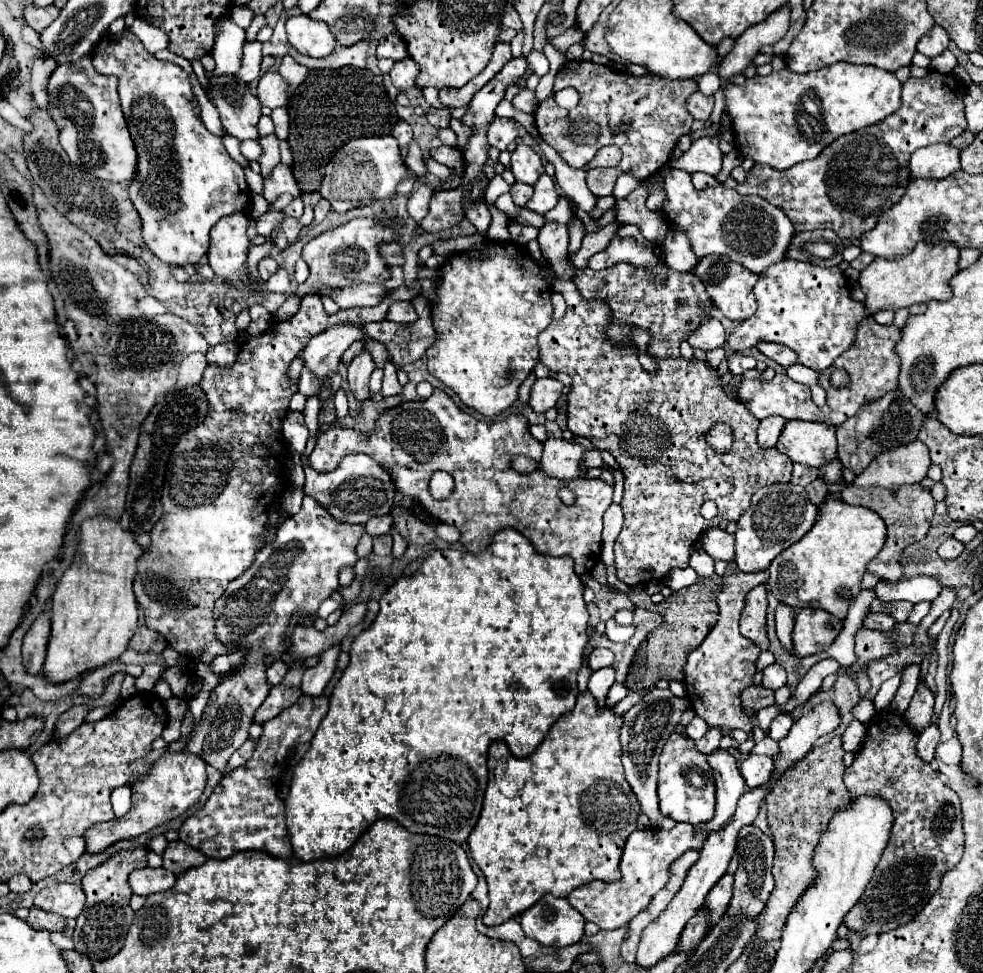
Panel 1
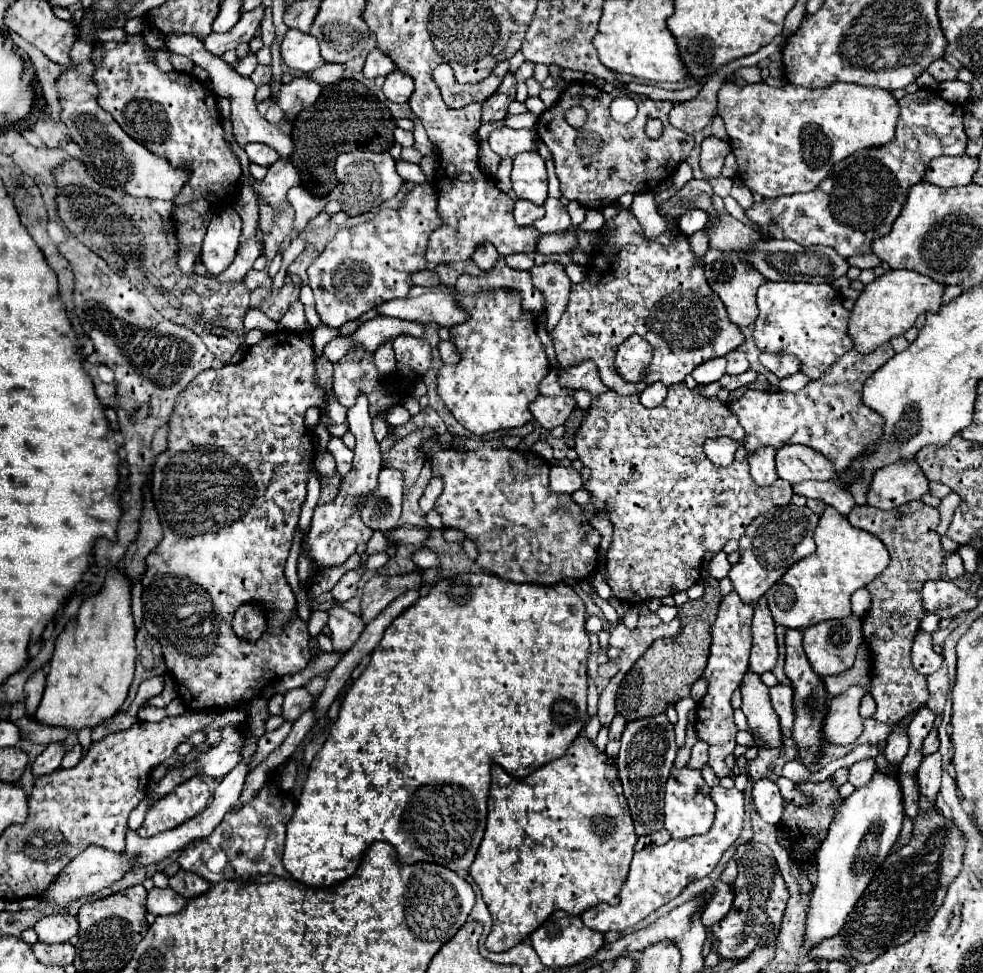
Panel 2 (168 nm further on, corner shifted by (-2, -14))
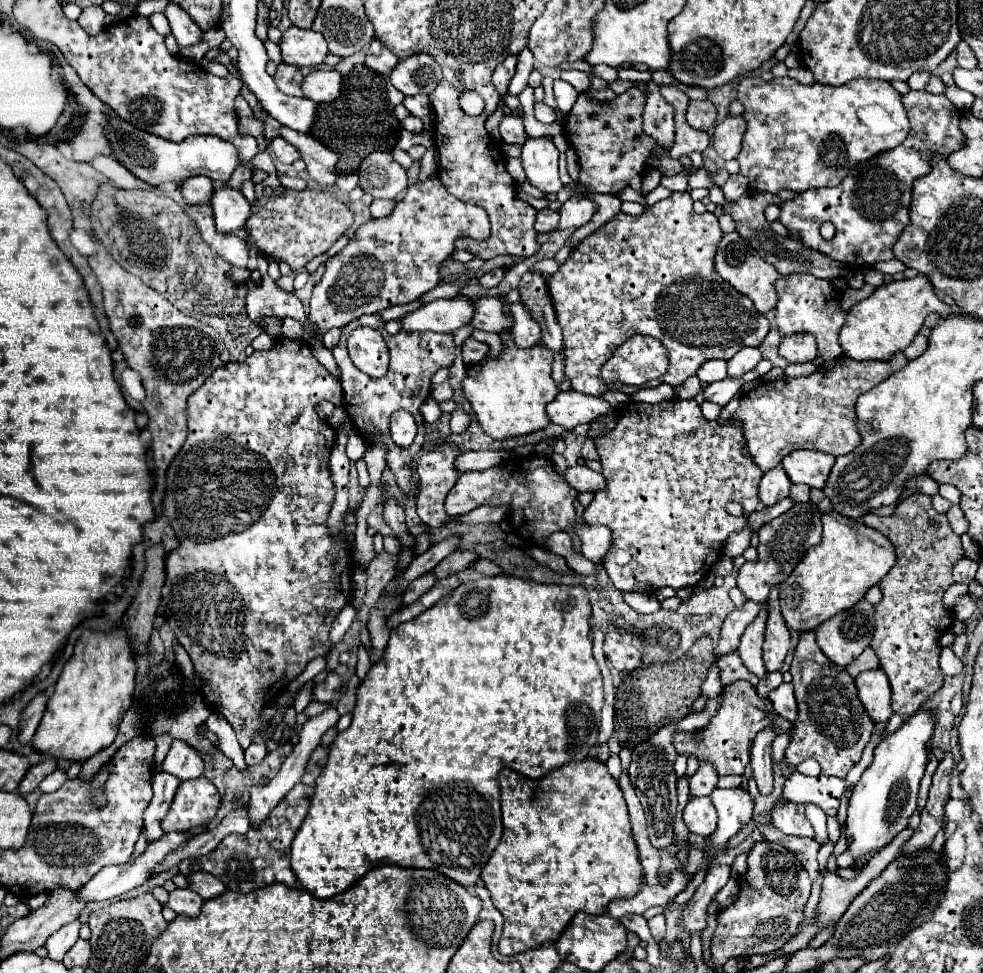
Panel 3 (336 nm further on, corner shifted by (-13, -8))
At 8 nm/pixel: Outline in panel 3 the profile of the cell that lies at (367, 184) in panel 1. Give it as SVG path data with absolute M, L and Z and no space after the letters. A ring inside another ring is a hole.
M373 152L359 166L359 186L373 198L397 198L407 188L407 174L389 152Z

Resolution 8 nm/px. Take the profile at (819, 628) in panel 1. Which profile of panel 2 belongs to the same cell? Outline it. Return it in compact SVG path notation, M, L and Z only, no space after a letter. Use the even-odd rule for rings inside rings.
M856 616L844 618L844 620L826 620L820 624L814 624L804 630L804 652L808 656L808 662L812 670L818 676L830 676L830 674L840 674L848 670L854 664L854 654L864 640L862 636L862 622Z

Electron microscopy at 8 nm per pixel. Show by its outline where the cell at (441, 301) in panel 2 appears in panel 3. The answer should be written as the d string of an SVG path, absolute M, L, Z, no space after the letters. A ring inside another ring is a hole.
M514 288L501 300L501 298L477 298L475 300L475 320L471 322L479 330L489 330L489 332L505 332L507 328L513 326L513 316L505 314L503 308L505 304L519 302L519 291Z

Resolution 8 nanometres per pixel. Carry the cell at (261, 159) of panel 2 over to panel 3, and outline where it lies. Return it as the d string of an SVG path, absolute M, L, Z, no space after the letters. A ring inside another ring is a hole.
M275 138L275 140L271 142L271 150L273 150L275 156L277 156L281 162L285 162L285 164L293 164L293 162L299 158L297 148L291 146L291 144L289 144L287 140L283 140L283 138Z

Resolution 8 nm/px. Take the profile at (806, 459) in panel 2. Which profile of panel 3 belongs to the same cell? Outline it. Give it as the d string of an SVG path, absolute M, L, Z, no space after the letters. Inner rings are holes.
M795 450L789 456L785 456L781 464L791 484L807 484L811 488L823 488L823 482L827 482L827 476L831 472L831 464L835 464L835 456L825 454L821 450Z

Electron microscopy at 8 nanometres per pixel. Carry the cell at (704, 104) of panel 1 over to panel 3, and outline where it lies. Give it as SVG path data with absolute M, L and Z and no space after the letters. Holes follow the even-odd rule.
M691 100L687 106L687 124L693 126L695 130L709 130L715 124L715 116L717 110L709 100L705 102Z

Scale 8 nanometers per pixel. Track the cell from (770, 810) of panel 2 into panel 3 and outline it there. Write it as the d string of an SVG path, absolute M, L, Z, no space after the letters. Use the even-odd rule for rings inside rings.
M785 802L777 808L773 808L773 824L787 836L801 836L801 838L813 838L814 831L805 818L803 804L791 804Z

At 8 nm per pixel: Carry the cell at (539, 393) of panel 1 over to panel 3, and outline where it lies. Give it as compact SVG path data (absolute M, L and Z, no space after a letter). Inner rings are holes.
M569 390L559 392L557 398L551 404L547 404L547 414L551 422L563 426L565 430L573 430L579 424L593 422L595 418L607 414L609 408L609 402L605 402L603 398L579 396L579 392Z

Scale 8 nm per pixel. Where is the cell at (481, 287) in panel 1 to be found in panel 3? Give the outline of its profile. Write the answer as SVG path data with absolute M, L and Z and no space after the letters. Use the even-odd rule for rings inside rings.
M501 332L499 336L505 344L505 352L499 358L487 358L483 364L477 364L475 370L467 370L467 378L463 380L465 396L471 402L483 432L489 434L493 440L505 440L505 438L513 438L513 436L527 436L531 432L543 430L551 422L547 412L545 412L545 406L559 394L559 386L551 378L553 354L547 352L547 348L533 346L533 348L521 350L521 348L515 348L515 344L511 344L511 332Z

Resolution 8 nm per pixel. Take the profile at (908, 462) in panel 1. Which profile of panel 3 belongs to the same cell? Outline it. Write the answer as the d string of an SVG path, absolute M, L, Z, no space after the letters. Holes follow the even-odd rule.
M915 476L905 484L905 488L915 488L915 490L927 494L927 496L935 496L939 484L935 480L931 480L929 476Z

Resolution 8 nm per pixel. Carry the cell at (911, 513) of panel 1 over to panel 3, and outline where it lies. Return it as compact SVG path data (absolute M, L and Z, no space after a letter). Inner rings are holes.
M913 494L899 502L895 514L889 518L865 514L863 522L887 536L897 554L897 564L877 584L883 598L875 606L877 628L871 648L879 658L879 668L889 676L893 688L893 712L913 716L913 712L917 712L943 684L943 672L939 668L939 638L955 622L955 612L943 606L943 594L953 584L953 564L963 556L961 538L951 530L947 516L937 512L931 498L925 494Z

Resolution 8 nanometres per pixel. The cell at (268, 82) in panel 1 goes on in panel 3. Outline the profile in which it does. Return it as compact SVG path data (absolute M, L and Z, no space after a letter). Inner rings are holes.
M313 70L303 80L303 94L313 102L333 102L341 92L341 78L337 70Z

